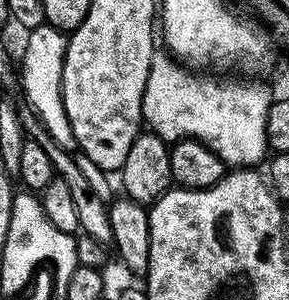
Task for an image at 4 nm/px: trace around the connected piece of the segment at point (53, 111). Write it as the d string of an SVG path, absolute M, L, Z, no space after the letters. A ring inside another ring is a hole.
M52 25L41 26L25 35L26 47L20 58L20 86L30 101L29 109L42 119L47 132L60 144L60 148L73 151L78 145L72 132L72 124L68 124L68 112L64 112L64 96L62 95L62 73L66 59L67 35Z

